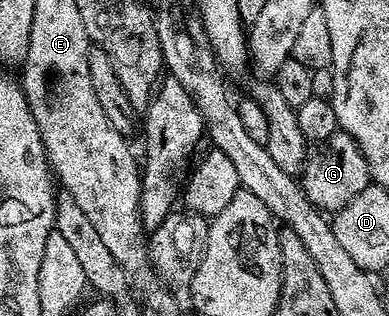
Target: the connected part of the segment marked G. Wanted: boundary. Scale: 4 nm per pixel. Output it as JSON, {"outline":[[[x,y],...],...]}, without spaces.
{"outline":[[[337,130],[320,144],[311,144],[303,157],[301,183],[309,202],[324,214],[340,212],[346,204],[353,202],[361,190],[372,183],[371,171],[367,169],[365,158],[348,132]]]}

